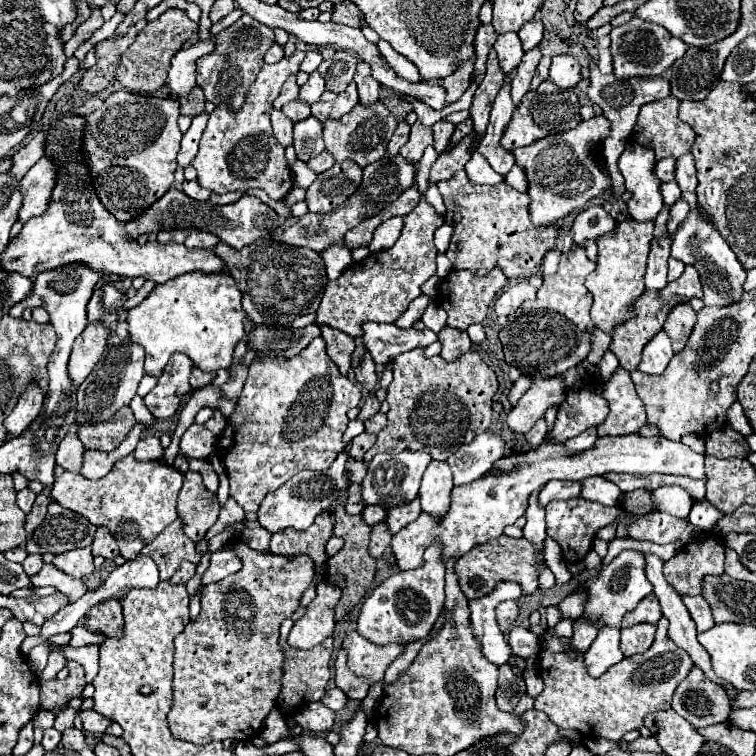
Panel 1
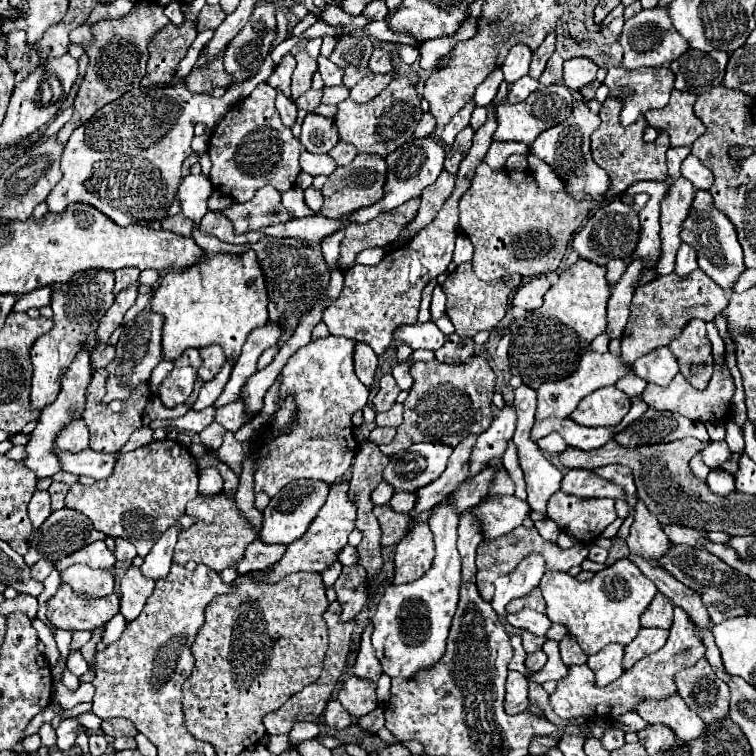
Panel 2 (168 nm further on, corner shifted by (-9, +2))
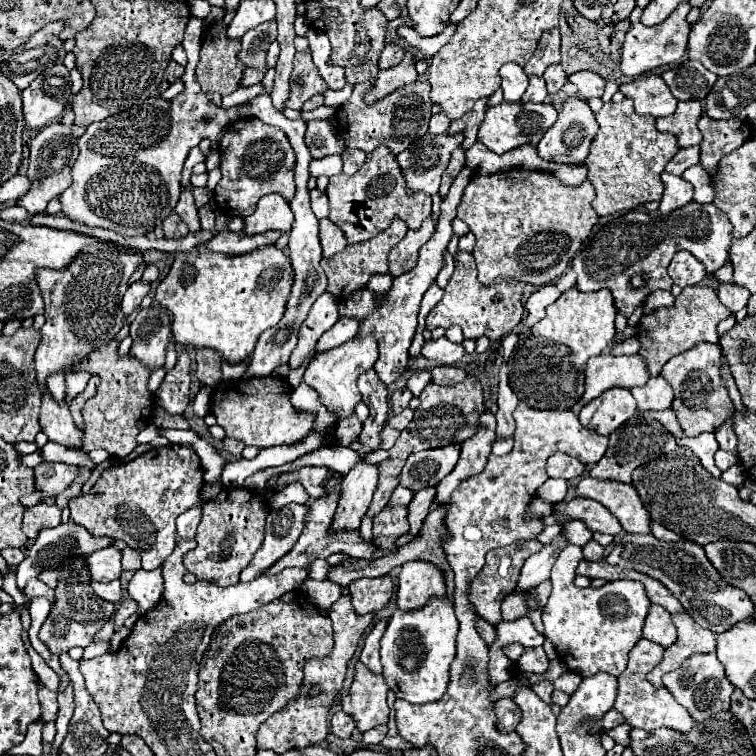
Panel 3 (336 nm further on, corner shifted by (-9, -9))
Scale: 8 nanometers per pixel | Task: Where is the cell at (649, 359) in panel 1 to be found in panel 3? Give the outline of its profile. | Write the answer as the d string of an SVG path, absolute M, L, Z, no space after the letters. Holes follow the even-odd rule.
M661 375L651 377L651 381L643 387L633 387L631 393L637 399L639 411L663 411L669 409L673 401L673 389Z

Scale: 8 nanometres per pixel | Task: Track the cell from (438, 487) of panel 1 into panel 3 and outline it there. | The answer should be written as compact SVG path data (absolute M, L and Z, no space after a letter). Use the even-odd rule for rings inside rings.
M431 599L425 607L409 613L397 609L389 619L381 639L383 677L393 693L413 705L441 699L449 685L449 665L455 657L455 637L459 623L449 599Z

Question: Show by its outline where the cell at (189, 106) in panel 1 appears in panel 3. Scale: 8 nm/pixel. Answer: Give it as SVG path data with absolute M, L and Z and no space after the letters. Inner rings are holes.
M221 21L209 23L201 47L201 61L197 65L197 81L201 83L205 93L221 93L229 95L237 91L239 81L243 77L241 61L237 59L237 51L241 49L239 39L229 39L225 35L227 25Z

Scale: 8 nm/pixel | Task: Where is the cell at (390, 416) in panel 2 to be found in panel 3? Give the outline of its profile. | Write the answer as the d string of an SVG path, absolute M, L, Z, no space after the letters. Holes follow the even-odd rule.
M405 409L403 413L393 415L393 417L387 421L387 425L393 427L393 429L397 429L397 431L403 431L403 429L409 425L411 419L413 419L413 409Z

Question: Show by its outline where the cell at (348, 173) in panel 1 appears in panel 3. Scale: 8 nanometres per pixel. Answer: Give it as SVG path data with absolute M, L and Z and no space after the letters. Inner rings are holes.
M379 145L373 153L369 153L365 165L355 175L339 173L331 177L325 193L331 207L329 219L345 233L345 239L351 245L375 237L387 229L395 217L403 219L409 229L419 229L423 219L431 215L431 197L421 191L409 191L405 175L401 175L401 167L397 167L395 155L385 145Z

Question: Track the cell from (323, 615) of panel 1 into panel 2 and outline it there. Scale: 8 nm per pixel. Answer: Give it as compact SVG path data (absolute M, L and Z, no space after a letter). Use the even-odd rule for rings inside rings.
M343 566L341 576L335 582L337 602L341 604L341 622L349 622L365 604L367 600L367 586L365 586L365 568L361 566Z

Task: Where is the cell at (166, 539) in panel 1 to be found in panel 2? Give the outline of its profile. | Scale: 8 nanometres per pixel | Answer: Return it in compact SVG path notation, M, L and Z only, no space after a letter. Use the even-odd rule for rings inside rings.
M223 492L209 496L209 498L191 500L187 504L187 512L189 512L189 516L197 516L197 522L193 524L193 528L187 528L187 532L181 532L181 536L175 544L175 552L173 552L175 564L185 566L189 560L193 560L197 564L209 566L215 572L221 572L221 570L237 564L237 560L241 560L241 556L243 556L245 546L257 538L257 530L251 528L239 516L235 500L225 496Z

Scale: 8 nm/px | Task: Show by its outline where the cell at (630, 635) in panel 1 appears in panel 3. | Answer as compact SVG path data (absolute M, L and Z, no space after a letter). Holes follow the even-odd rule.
M647 639L637 641L637 645L629 653L627 669L617 679L617 683L619 683L617 685L617 699L615 699L613 707L619 713L623 713L625 723L631 725L631 727L639 727L639 729L645 729L645 731L655 731L657 727L669 727L669 729L677 729L677 731L685 733L685 731L689 731L693 727L693 719L691 719L689 711L685 711L685 707L679 705L673 699L669 689L663 687L663 691L659 691L645 677L657 663L661 663L663 651L665 649L661 645L657 645L657 643L653 643L653 641L647 641Z

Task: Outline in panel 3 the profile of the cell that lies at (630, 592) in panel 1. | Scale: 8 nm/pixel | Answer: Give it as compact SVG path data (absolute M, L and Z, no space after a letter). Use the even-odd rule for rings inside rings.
M569 545L553 565L553 593L543 611L545 637L553 641L569 671L581 677L591 677L601 671L619 677L627 667L629 651L641 639L651 603L645 595L645 587L639 581L609 581L599 589L575 587L575 570L582 559L582 548Z

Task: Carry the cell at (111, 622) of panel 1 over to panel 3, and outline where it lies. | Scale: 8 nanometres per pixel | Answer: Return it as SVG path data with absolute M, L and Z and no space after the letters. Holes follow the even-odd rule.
M71 555L69 561L57 567L59 577L57 577L57 587L55 587L55 603L39 633L39 639L47 645L47 649L53 655L67 653L71 647L77 647L77 645L87 647L97 635L97 631L109 621L109 617L115 611L113 603L97 599L97 595L93 595L93 587L89 587L91 575L85 567L85 559L87 555Z

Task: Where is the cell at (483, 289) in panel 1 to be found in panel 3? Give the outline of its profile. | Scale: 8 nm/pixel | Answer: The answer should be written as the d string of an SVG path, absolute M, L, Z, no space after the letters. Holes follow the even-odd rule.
M457 251L455 255L455 273L445 287L443 299L431 309L427 315L427 329L433 331L437 327L449 329L459 325L467 339L477 339L487 335L491 341L499 341L503 335L513 331L515 325L523 319L523 283L515 279L495 279L493 283L479 283L475 259L467 251Z

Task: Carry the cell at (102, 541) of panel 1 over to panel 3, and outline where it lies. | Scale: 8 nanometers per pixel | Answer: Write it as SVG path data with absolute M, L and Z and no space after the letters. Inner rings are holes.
M131 547L123 549L123 569L125 571L137 571L137 569L141 569L141 557Z

